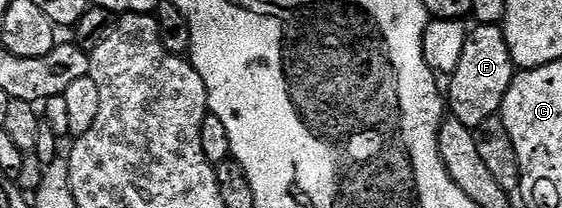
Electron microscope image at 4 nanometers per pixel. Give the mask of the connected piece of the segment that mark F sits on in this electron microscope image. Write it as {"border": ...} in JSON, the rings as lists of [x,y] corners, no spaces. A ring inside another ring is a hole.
{"border":[[[476,24],[467,34],[465,55],[454,73],[450,74],[451,90],[446,90],[450,116],[461,119],[465,127],[476,129],[485,119],[502,110],[505,91],[509,91],[517,66],[511,57],[509,43],[499,25]],[[475,28],[475,29],[474,29]]]}

